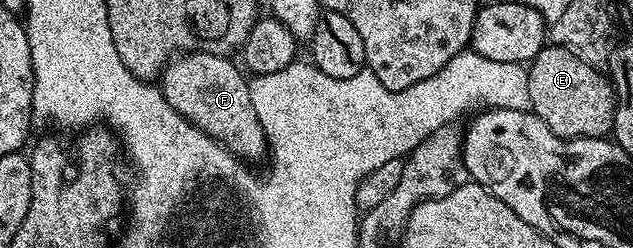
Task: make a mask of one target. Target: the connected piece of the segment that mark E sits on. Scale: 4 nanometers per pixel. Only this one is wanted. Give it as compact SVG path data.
M546 44L528 66L530 110L561 138L600 138L614 129L614 84L565 45Z

